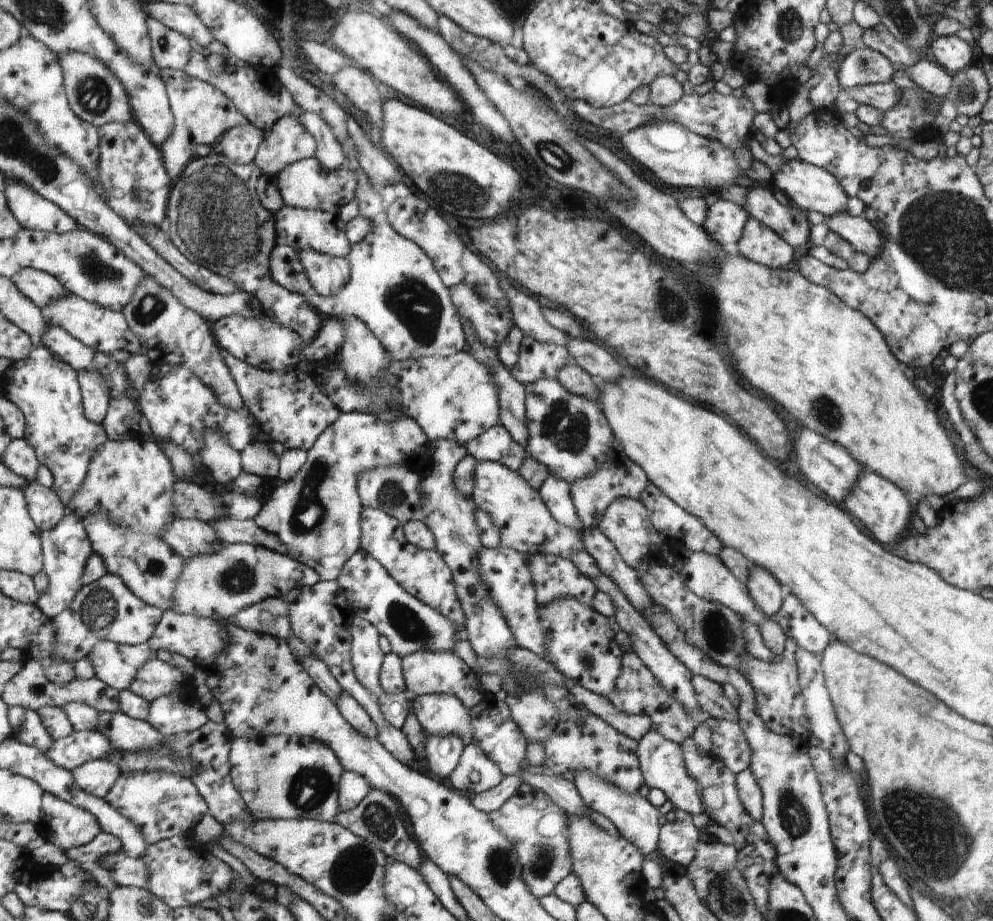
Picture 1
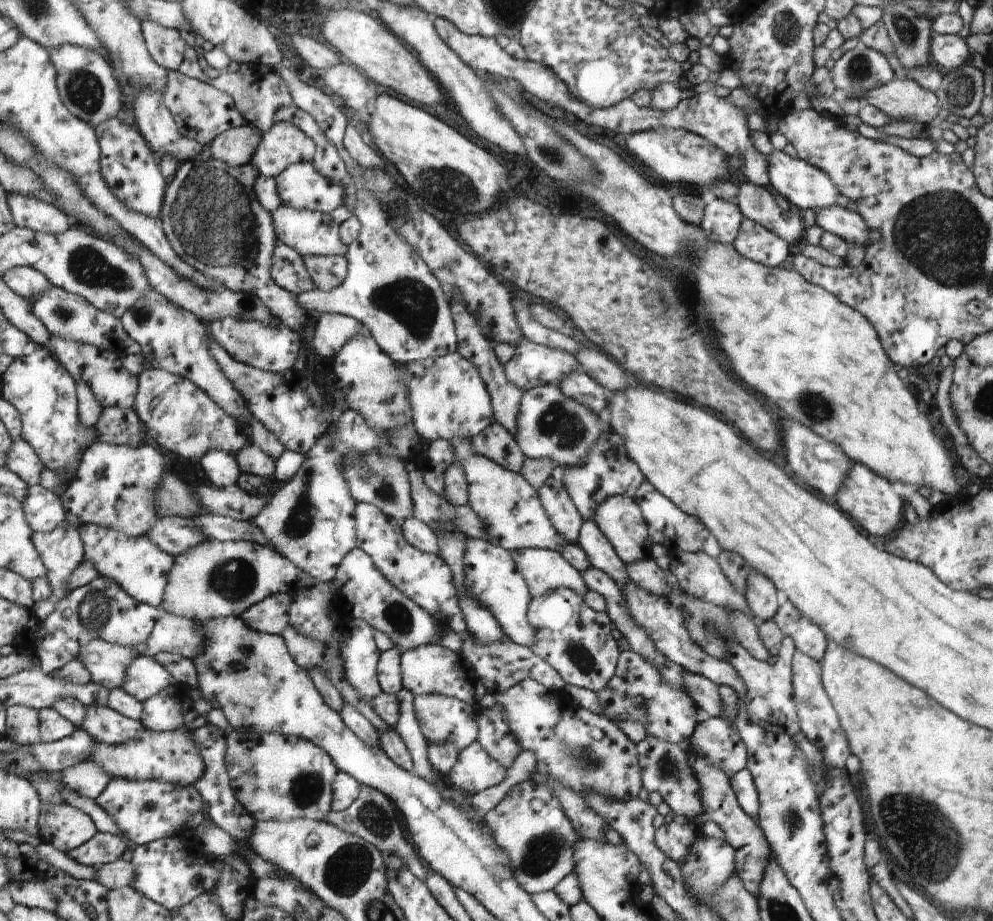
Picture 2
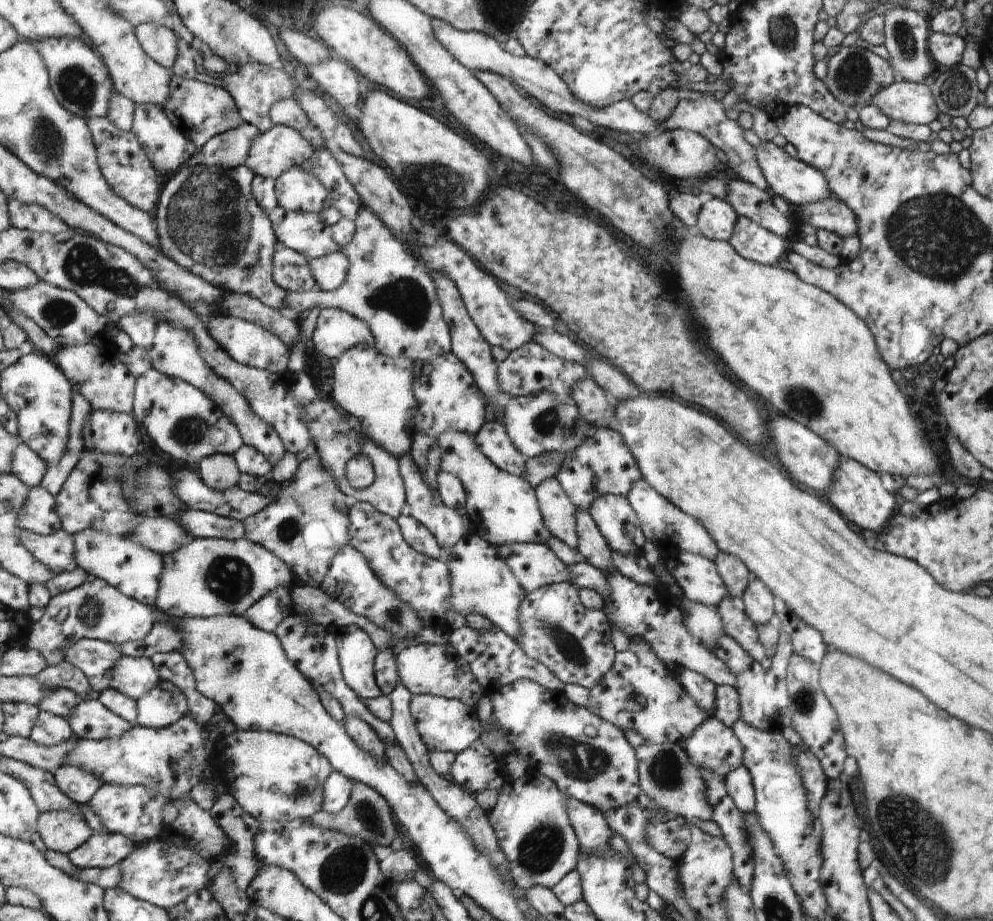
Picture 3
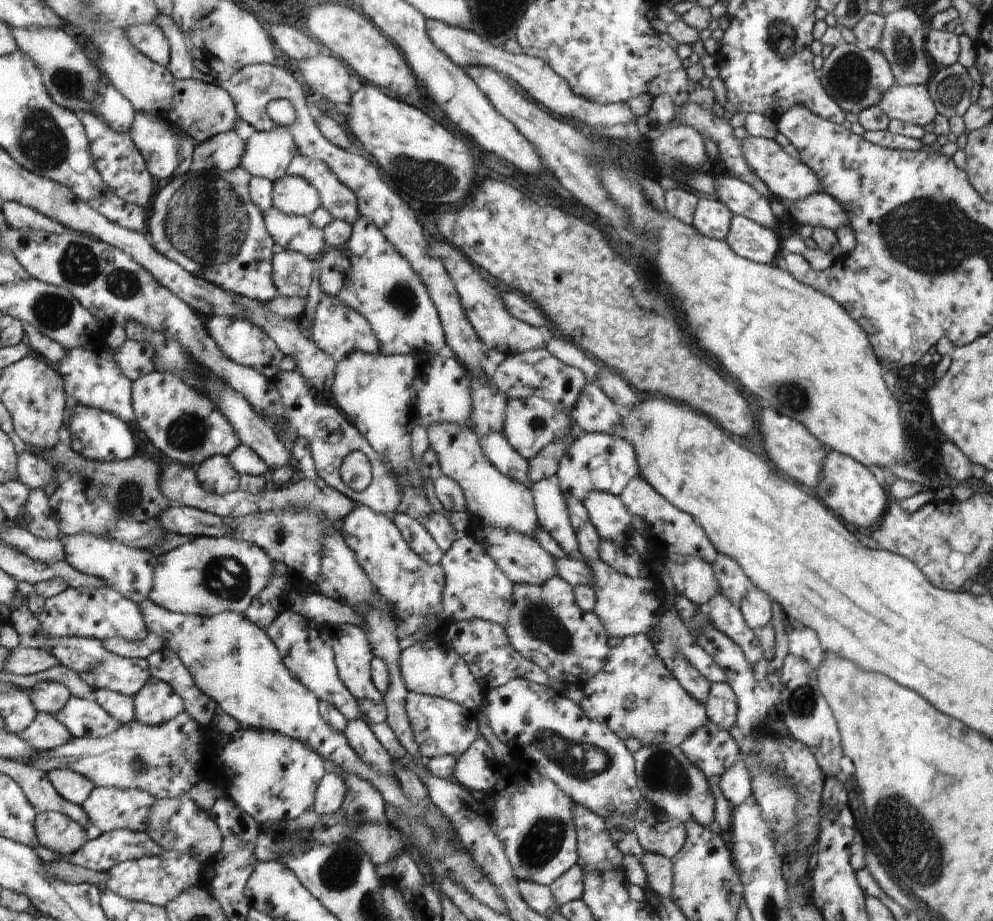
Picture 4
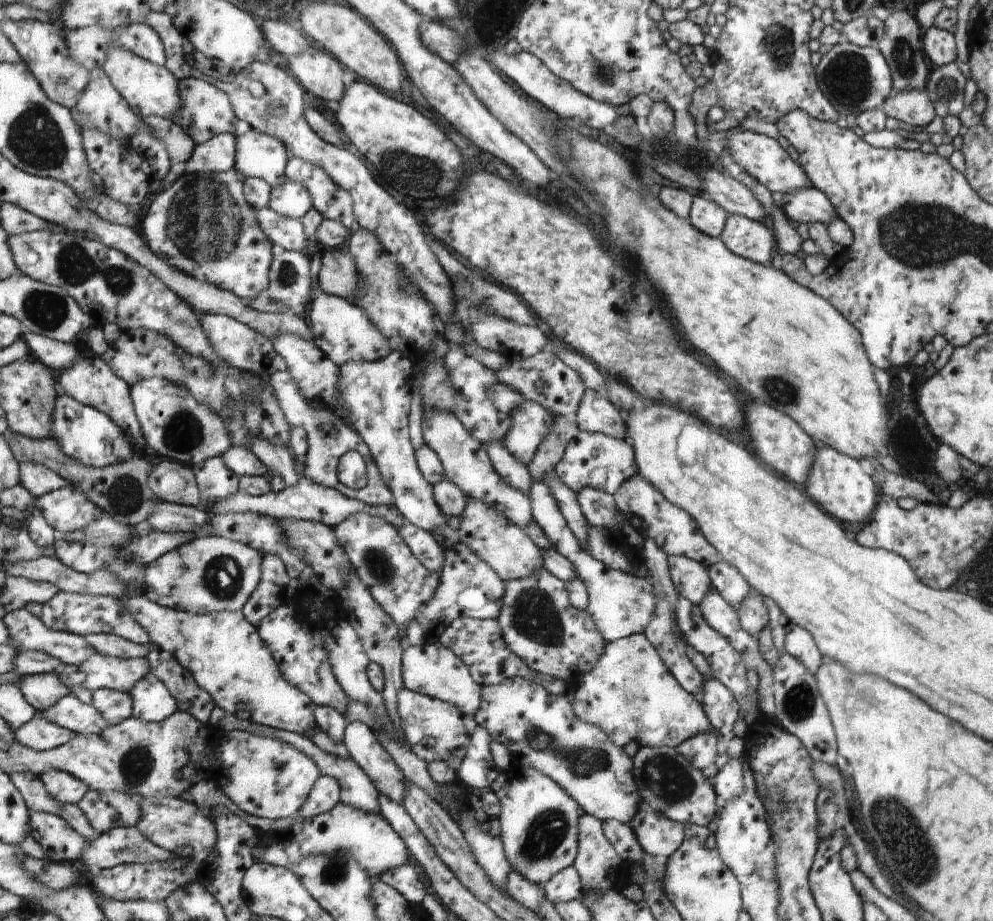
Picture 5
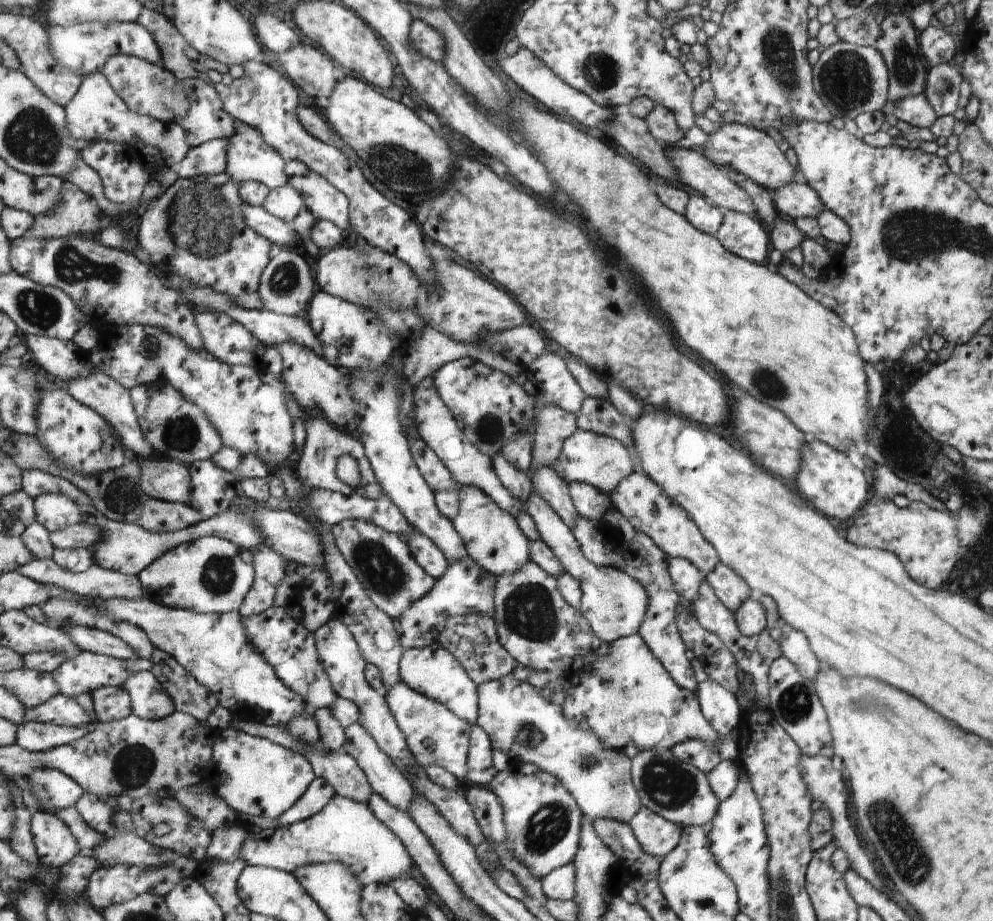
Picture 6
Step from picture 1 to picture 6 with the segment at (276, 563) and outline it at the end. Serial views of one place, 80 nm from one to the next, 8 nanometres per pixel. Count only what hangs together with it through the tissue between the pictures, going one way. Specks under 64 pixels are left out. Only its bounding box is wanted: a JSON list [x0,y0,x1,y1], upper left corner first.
[137,536,254,614]

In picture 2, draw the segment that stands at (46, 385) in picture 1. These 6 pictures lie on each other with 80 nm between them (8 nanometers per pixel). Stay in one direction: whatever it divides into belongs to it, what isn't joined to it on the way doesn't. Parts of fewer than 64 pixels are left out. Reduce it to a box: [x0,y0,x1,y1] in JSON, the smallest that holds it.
[1,345,97,497]

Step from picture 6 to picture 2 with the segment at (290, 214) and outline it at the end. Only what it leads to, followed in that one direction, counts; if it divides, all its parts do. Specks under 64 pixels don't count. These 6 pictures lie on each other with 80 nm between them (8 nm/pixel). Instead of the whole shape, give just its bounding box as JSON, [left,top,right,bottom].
[275,161,344,215]

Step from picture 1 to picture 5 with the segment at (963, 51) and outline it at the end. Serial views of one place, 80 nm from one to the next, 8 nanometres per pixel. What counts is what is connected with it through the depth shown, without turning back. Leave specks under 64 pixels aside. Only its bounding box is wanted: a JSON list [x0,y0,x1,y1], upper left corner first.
[923,25,957,66]

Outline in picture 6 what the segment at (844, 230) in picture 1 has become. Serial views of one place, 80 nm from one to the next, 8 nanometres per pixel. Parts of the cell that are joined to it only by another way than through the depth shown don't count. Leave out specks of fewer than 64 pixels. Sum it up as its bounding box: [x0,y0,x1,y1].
[773,181,826,219]

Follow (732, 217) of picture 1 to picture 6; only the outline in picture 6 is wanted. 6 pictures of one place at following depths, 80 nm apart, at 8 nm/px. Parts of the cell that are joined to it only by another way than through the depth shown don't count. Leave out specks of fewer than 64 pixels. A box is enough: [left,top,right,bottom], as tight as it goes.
[683,194,723,235]

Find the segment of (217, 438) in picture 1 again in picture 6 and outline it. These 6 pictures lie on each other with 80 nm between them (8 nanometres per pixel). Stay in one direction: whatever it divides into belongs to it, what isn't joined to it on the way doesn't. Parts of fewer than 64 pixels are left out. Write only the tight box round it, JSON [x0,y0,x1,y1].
[189,460,239,521]

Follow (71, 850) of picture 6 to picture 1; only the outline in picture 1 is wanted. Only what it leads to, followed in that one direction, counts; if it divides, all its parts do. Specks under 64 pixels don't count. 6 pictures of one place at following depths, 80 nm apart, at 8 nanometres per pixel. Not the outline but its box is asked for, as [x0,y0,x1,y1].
[36,793,102,852]

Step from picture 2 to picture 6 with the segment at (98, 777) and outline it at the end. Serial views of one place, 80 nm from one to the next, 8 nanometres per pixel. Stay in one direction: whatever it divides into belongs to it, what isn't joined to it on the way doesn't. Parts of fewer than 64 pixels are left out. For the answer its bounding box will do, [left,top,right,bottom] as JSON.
[27,767,86,813]

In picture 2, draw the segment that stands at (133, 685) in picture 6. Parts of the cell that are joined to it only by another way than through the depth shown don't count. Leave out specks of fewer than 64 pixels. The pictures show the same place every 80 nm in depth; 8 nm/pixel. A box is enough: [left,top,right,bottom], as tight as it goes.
[140,683,208,732]

